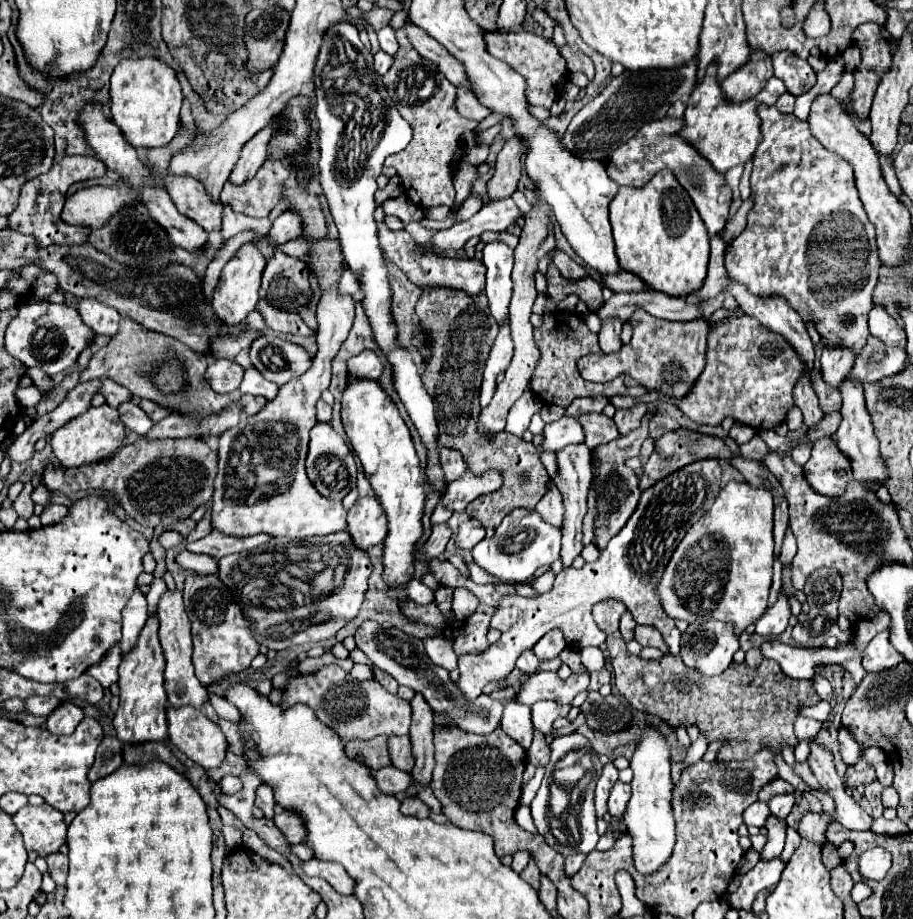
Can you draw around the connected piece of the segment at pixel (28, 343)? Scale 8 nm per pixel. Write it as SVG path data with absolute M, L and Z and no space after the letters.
M47 300L21 302L17 306L17 316L9 322L5 334L7 352L21 360L29 368L41 368L45 374L53 376L67 370L77 362L77 356L87 348L93 338L93 330L87 328L79 312L67 304L51 304Z

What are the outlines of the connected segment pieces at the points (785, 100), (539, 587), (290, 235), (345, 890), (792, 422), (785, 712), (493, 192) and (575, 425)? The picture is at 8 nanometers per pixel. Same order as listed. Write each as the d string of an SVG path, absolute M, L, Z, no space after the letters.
M785 92L785 94L779 96L779 100L775 102L775 108L777 108L781 114L791 114L791 112L793 112L793 102L795 102L795 96L791 96L789 92Z
M549 570L549 572L545 572L545 574L541 574L533 584L531 584L531 588L535 588L537 592L549 592L549 588L553 586L553 580L555 580L555 574Z
M287 210L287 212L283 212L283 214L273 222L271 236L265 238L265 240L259 240L257 246L261 248L263 256L269 258L269 256L273 256L277 244L283 244L285 240L297 238L297 236L303 232L303 226L305 226L305 222L303 222L303 218L301 218L301 212L297 212L297 210Z
M309 860L303 862L303 868L307 872L307 876L319 876L325 878L339 894L353 894L355 890L355 878L351 878L345 868L341 868L341 864L337 862L321 862L321 860Z
M797 406L789 412L789 416L787 416L785 424L789 426L789 430L799 430L799 428L803 426L803 414L801 414L801 410L799 410Z
M603 600L593 608L597 626L607 634L609 658L613 664L615 684L627 702L643 712L659 716L671 726L697 726L705 734L707 744L721 740L717 762L745 760L755 752L769 748L783 750L783 744L797 746L793 724L801 706L813 706L819 702L811 680L793 680L783 674L775 660L763 660L757 668L743 664L731 664L719 676L703 676L697 670L687 668L679 656L663 656L661 660L641 660L625 648L625 640L619 634L619 618L625 612L625 604L619 600Z
M513 136L505 142L503 150L497 156L495 174L489 180L489 200L509 198L517 190L523 154L525 154L525 144L519 136Z
M559 418L545 426L543 430L543 448L557 452L557 448L583 442L583 426L577 418Z

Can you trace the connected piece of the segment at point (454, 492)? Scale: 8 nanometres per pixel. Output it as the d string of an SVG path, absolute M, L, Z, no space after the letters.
M489 468L483 474L473 474L471 470L465 470L461 478L453 480L447 486L441 504L455 512L463 512L469 502L473 502L481 494L495 492L501 486L503 486L503 478L501 478L501 470L497 468Z

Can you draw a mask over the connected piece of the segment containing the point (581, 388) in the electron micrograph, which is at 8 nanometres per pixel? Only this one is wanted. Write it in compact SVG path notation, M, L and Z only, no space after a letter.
M555 310L555 312L543 316L543 324L539 328L535 328L535 340L537 340L537 346L541 350L541 360L539 360L539 366L533 374L531 390L541 402L567 408L579 396L601 394L601 396L609 398L609 396L617 396L617 394L623 394L623 396L627 394L627 388L623 384L623 376L617 376L615 380L605 382L605 384L581 380L581 374L577 372L575 362L585 354L601 352L601 348L597 344L597 334L593 334L587 328L587 324L581 316L571 314L571 312L563 312L563 310Z

